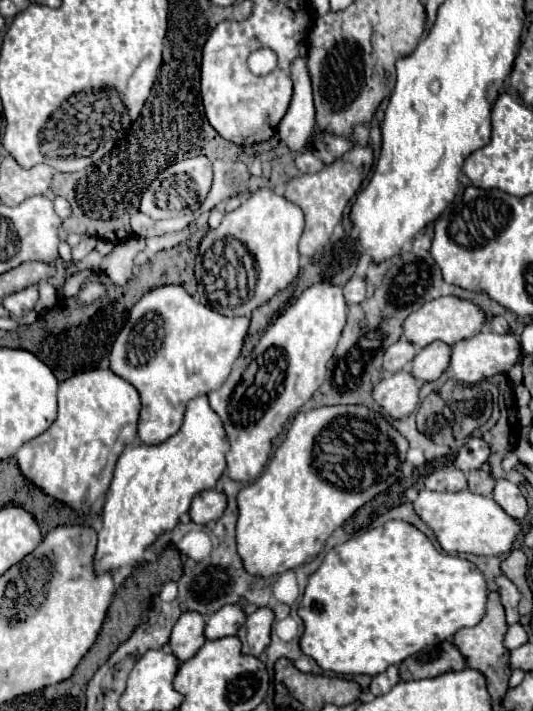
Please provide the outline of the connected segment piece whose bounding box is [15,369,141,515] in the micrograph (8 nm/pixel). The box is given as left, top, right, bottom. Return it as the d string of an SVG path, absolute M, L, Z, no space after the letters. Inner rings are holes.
M109 369L77 373L59 385L59 415L39 437L27 441L15 455L25 479L41 487L45 495L71 507L77 515L87 513L109 489L113 467L121 451L137 437L139 393L131 383Z

